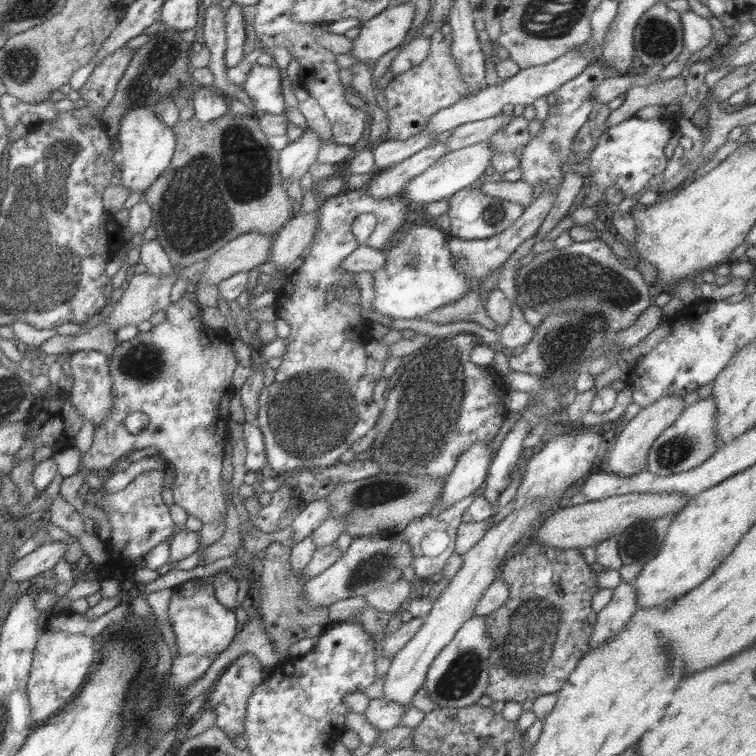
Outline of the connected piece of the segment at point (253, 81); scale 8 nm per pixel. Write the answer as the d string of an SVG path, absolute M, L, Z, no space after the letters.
M254 65L241 88L253 103L253 114L280 114L284 110L280 79L283 72L275 65Z

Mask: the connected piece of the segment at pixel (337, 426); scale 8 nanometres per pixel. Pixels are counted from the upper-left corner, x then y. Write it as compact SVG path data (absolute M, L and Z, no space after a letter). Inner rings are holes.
M354 189L353 191L347 190L337 196L327 197L325 202L323 202L323 204L321 204L321 206L317 209L319 222L317 222L317 231L315 231L315 234L313 235L313 240L307 256L305 256L301 265L293 273L287 276L287 279L283 282L281 290L276 290L274 292L276 297L274 298L273 305L275 307L275 313L277 313L277 318L280 317L289 325L290 332L289 336L284 339L284 342L286 343L285 353L281 356L281 363L275 370L274 381L268 386L267 402L258 408L257 426L259 430L261 430L261 434L263 436L267 465L269 465L272 470L278 474L296 472L301 469L310 469L311 467L326 467L339 462L339 456L341 456L341 454L343 454L343 452L347 449L351 448L351 444L353 444L353 442L359 440L361 436L365 436L369 430L372 430L373 425L377 422L377 417L379 416L379 413L381 413L381 407L379 408L379 406L373 402L372 392L375 382L383 376L384 361L373 360L373 358L369 358L369 356L367 356L367 352L365 352L365 342L369 342L371 338L367 327L367 325L369 325L367 324L368 320L365 320L365 318L360 315L361 308L357 305L349 304L341 299L343 298L342 292L344 289L352 287L352 285L355 284L352 278L353 272L341 270L341 261L343 261L347 255L351 254L351 251L358 247L355 237L351 234L351 222L353 222L353 219L358 214L370 212L376 218L374 229L364 244L369 246L369 248L383 251L391 247L391 243L393 243L397 237L401 237L400 233L404 230L404 227L409 224L409 221L405 216L405 214L407 214L404 209L406 206L405 204L406 203L401 200L400 196L374 200L373 198L370 198L363 189ZM329 290L333 291L335 294L335 302L332 303L331 306L325 303L326 291Z

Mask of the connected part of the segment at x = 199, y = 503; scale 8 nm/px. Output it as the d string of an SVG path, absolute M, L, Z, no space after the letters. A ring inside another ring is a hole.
M184 292L179 300L168 304L162 322L152 326L148 332L138 332L133 340L116 343L108 362L113 380L113 409L109 420L103 419L99 425L95 425L91 446L80 454L80 464L86 472L107 470L115 460L125 458L132 451L154 446L159 456L174 466L174 480L170 488L173 502L183 508L187 515L195 516L203 526L225 520L221 458L229 435L228 407L234 392L231 375L237 362L231 349L232 341L226 332L205 327L201 322L202 308L195 302L195 295ZM131 412L143 412L148 418L148 424L135 435L128 434L123 425L125 416Z

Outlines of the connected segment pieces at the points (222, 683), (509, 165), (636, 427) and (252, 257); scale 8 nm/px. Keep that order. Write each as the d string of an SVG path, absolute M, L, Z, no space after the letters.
M245 653L237 657L220 674L211 688L210 695L203 704L203 709L213 709L215 711L216 718L213 725L220 728L231 742L233 742L235 737L243 736L247 701L251 693L253 693L253 690L263 682L261 670L261 663L253 654Z
M510 116L508 124L497 130L488 142L493 148L493 157L488 172L503 174L517 168L521 153L530 140L528 121L520 116Z
M661 396L660 399L647 404L645 408L639 409L637 414L632 417L623 426L622 429L617 429L617 438L614 439L610 449L606 453L605 462L601 470L605 472L613 472L617 476L633 476L637 472L641 472L646 468L647 451L651 443L681 414L685 408L683 398L675 396Z
M247 232L236 236L211 256L198 282L217 284L237 272L248 272L251 268L267 262L273 236L263 236L259 232Z

